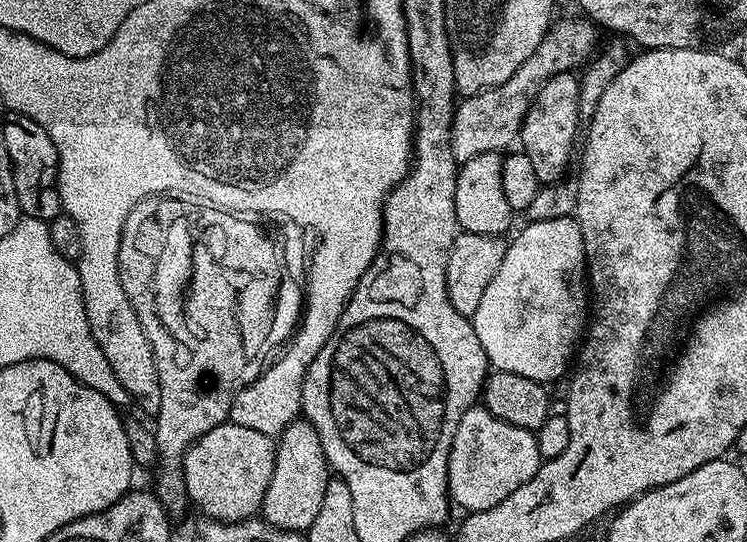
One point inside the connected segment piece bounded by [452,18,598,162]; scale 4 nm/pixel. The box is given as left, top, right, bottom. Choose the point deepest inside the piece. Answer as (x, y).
(490, 121)

